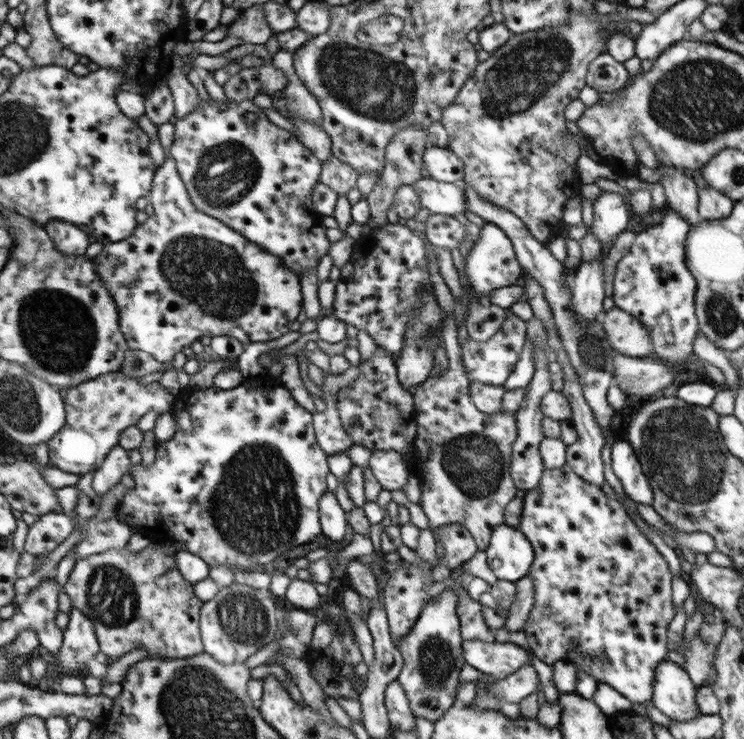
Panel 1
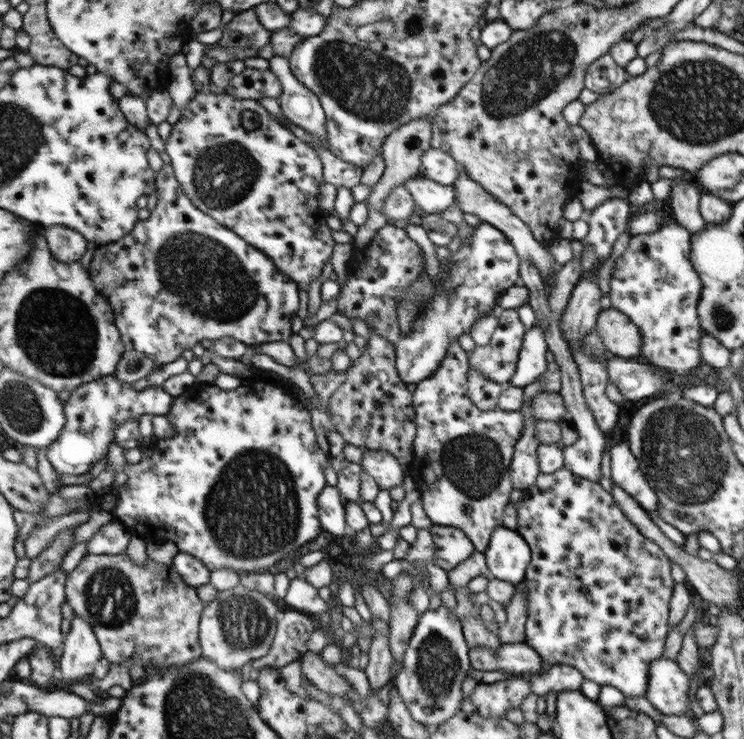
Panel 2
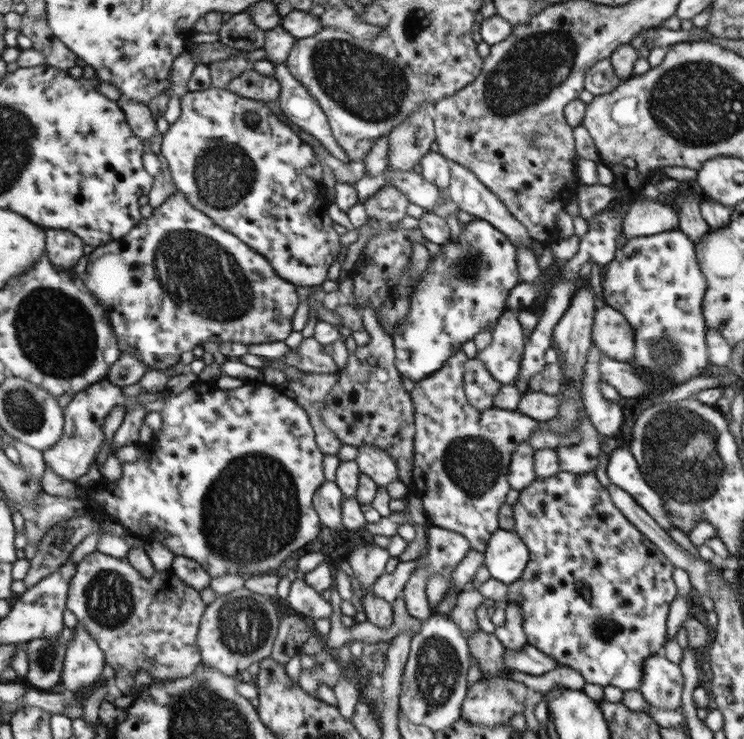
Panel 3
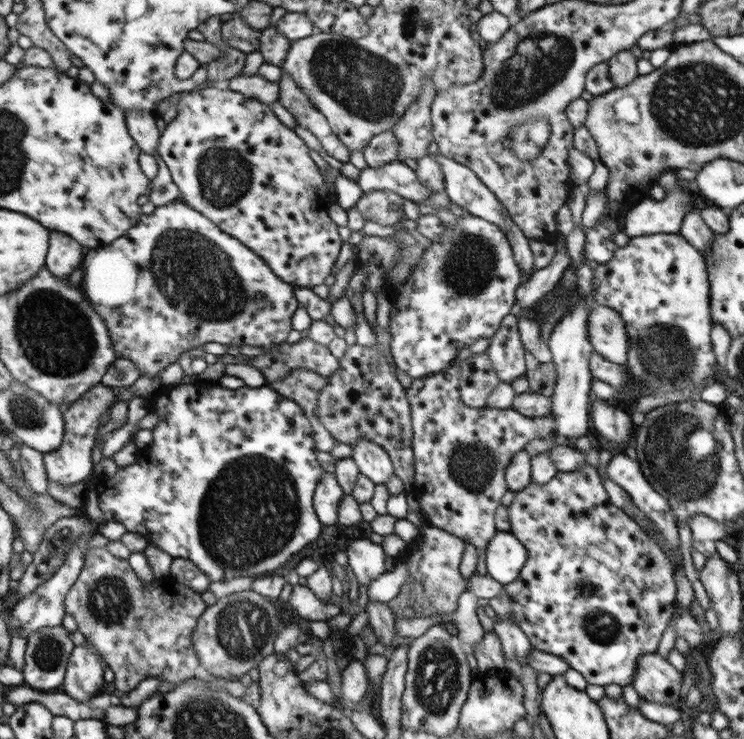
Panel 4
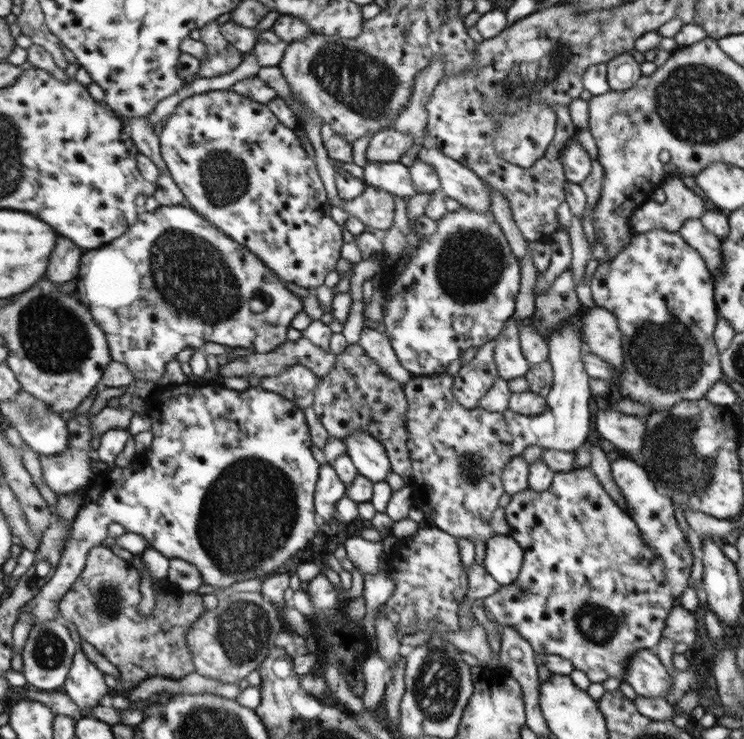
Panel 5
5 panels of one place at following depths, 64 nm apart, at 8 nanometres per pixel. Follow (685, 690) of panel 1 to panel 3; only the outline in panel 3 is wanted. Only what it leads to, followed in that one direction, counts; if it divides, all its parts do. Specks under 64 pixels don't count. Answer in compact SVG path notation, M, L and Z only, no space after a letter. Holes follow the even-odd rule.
M663 653L647 659L640 692L648 704L662 710L679 710L683 684L680 667L670 662Z

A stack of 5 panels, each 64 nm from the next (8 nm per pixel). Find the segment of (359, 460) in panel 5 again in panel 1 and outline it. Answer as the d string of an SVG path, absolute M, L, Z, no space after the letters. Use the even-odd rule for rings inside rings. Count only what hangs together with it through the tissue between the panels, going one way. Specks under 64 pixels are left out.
M376 450L369 459L368 467L378 483L386 490L402 490L408 484L408 478L412 474L409 470L410 463L394 450Z

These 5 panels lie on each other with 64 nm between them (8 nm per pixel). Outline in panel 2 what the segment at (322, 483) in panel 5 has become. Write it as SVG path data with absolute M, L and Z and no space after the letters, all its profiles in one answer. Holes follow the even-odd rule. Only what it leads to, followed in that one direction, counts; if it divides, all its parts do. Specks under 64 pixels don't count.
M325 486L316 503L320 510L320 520L323 521L326 532L330 532L332 536L336 537L344 536L350 532L346 524L343 497L337 486Z

